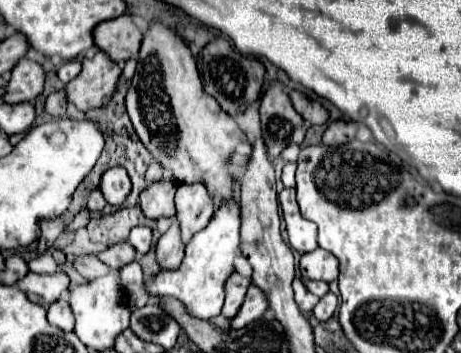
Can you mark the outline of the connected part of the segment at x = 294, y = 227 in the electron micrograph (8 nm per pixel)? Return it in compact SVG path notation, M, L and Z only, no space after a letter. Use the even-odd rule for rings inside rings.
M283 189L279 193L279 201L287 225L289 245L299 253L309 253L317 249L317 225L301 215L299 205L295 201L295 189Z

